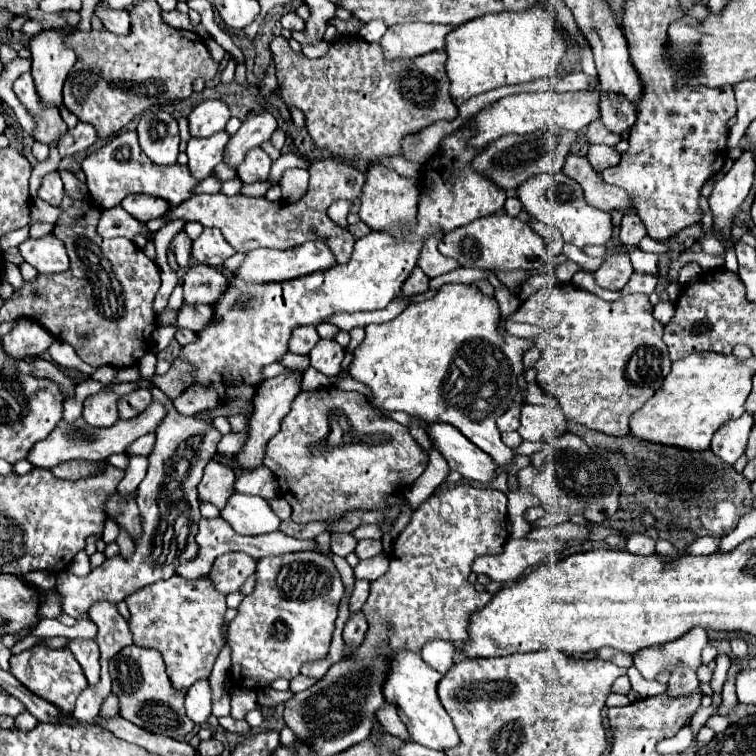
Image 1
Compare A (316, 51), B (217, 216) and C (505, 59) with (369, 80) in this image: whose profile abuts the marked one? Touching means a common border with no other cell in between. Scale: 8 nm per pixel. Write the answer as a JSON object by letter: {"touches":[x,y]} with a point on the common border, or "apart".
{"A":{"touches":[317,57]},"B":{"touches":[340,159]},"C":{"touches":[447,75]}}

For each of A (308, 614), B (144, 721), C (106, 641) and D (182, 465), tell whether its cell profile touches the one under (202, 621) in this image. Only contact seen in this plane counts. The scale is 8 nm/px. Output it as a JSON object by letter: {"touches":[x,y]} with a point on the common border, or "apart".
{"A":{"touches":[225,633]},"B":{"touches":[164,665]},"C":{"touches":[130,632]},"D":{"touches":[148,585]}}

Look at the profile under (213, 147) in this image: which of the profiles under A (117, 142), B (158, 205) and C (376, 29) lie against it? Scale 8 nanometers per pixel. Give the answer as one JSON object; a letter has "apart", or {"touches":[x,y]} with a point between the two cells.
{"A":{"touches":[192,173]},"B":"apart","C":"apart"}

